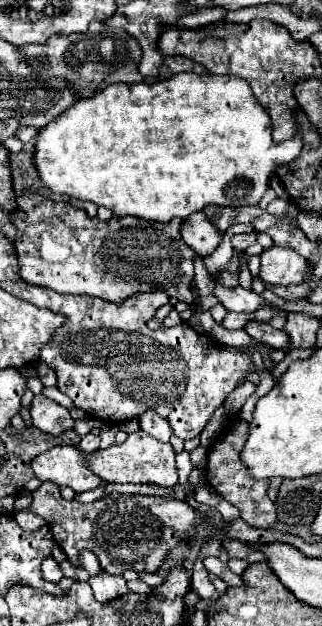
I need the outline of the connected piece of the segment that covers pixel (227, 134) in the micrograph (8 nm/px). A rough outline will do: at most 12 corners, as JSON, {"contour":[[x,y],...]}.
{"contour":[[113,83],[39,129],[53,193],[169,223],[257,205],[251,87]]}

